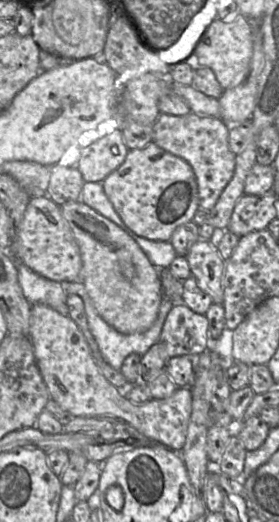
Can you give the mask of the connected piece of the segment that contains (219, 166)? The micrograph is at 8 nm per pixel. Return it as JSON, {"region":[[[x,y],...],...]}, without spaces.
{"region":[[[196,112],[187,115],[160,113],[153,124],[153,137],[160,147],[184,159],[193,169],[199,206],[209,211],[233,175],[235,154],[228,145],[228,123],[220,116]]]}

